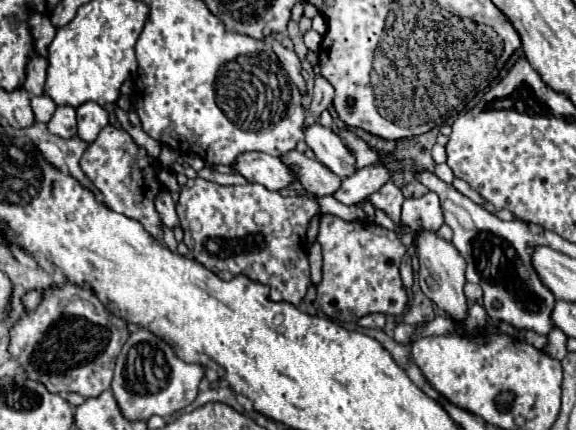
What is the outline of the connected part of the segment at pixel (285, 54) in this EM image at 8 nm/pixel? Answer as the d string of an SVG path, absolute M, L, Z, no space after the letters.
M264 37L264 41L272 47L272 51L278 55L278 59L280 59L280 63L282 63L282 67L284 67L284 71L290 75L290 79L298 85L298 89L300 91L304 91L304 79L302 79L302 65L300 65L300 59L298 59L298 55L294 53L294 51L290 51L290 49L286 49L278 39L274 39L274 37Z

